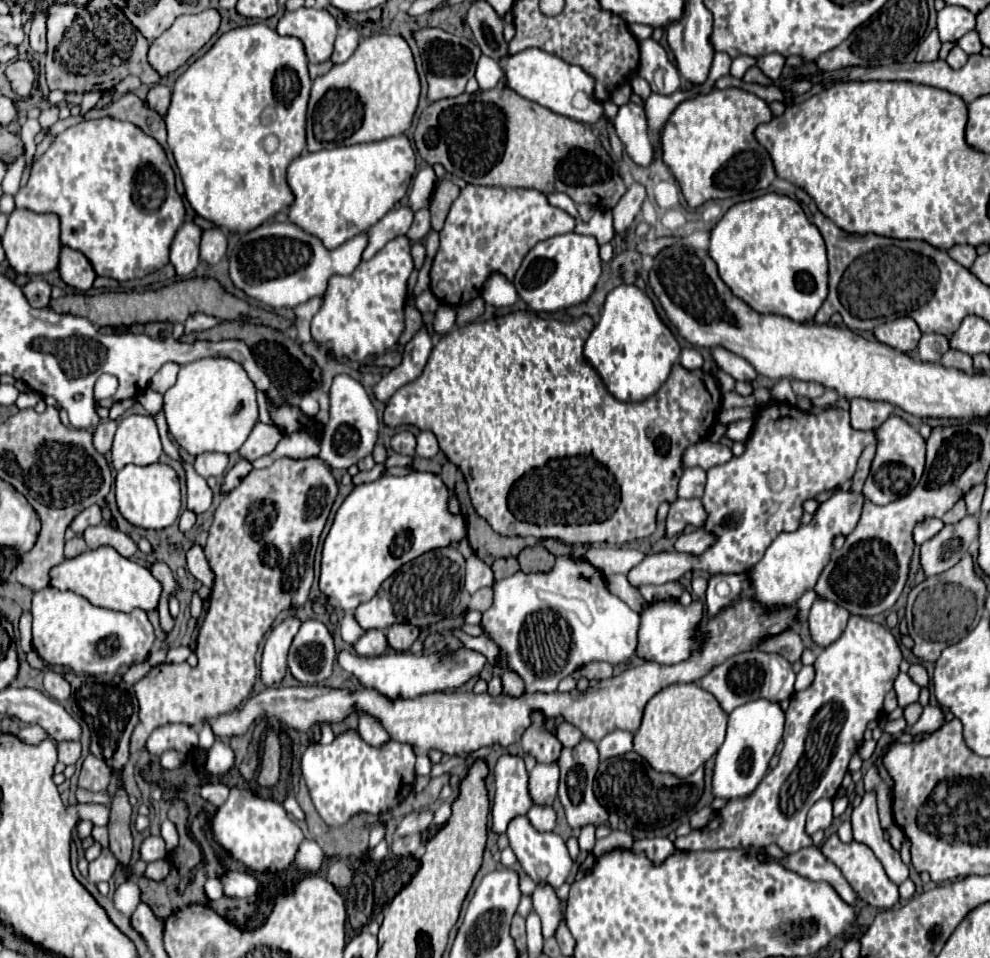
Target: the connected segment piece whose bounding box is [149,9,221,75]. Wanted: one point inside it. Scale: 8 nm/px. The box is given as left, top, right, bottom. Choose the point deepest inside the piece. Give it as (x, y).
(189, 33)

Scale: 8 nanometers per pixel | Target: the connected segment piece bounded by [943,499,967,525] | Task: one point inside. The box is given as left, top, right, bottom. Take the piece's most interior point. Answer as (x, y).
(958, 512)

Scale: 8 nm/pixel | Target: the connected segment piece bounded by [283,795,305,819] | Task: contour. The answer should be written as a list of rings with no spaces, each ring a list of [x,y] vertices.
[[[289,795],[285,801],[283,801],[283,807],[287,813],[291,813],[295,819],[303,819],[305,817],[305,811],[301,809],[301,805],[297,803],[297,799],[293,795]]]

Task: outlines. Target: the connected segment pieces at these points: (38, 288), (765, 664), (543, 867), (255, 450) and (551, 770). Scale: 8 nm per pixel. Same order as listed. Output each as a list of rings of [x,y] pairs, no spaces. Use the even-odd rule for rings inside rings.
[[[31,279],[25,287],[23,287],[23,293],[27,297],[27,301],[33,305],[33,307],[39,307],[39,309],[45,309],[49,307],[51,303],[51,285],[45,281],[45,279]]]
[[[747,651],[747,653],[739,653],[735,657],[729,657],[725,663],[721,663],[717,669],[713,669],[709,675],[705,675],[699,685],[713,693],[719,701],[719,705],[723,707],[725,713],[731,713],[735,707],[745,705],[747,701],[755,701],[755,699],[767,699],[773,703],[781,703],[785,699],[789,699],[793,695],[793,683],[795,683],[795,673],[791,669],[791,663],[787,663],[783,657],[779,659],[781,665],[787,671],[787,677],[781,685],[781,689],[773,689],[771,685],[771,673],[769,673],[769,661],[773,659],[773,655],[765,653],[765,651]]]
[[[517,817],[517,821],[509,823],[507,829],[509,845],[517,855],[517,861],[521,863],[523,871],[537,883],[537,885],[551,885],[553,889],[559,889],[567,875],[569,875],[569,851],[565,845],[565,839],[555,833],[541,833],[537,831],[527,817]]]
[[[257,423],[251,431],[251,435],[247,437],[247,441],[241,447],[241,457],[247,461],[255,461],[263,455],[269,455],[277,443],[281,441],[283,433],[277,429],[277,425],[271,423]]]
[[[537,763],[533,771],[529,771],[529,793],[533,793],[533,801],[537,805],[551,805],[557,797],[559,783],[559,767]]]

